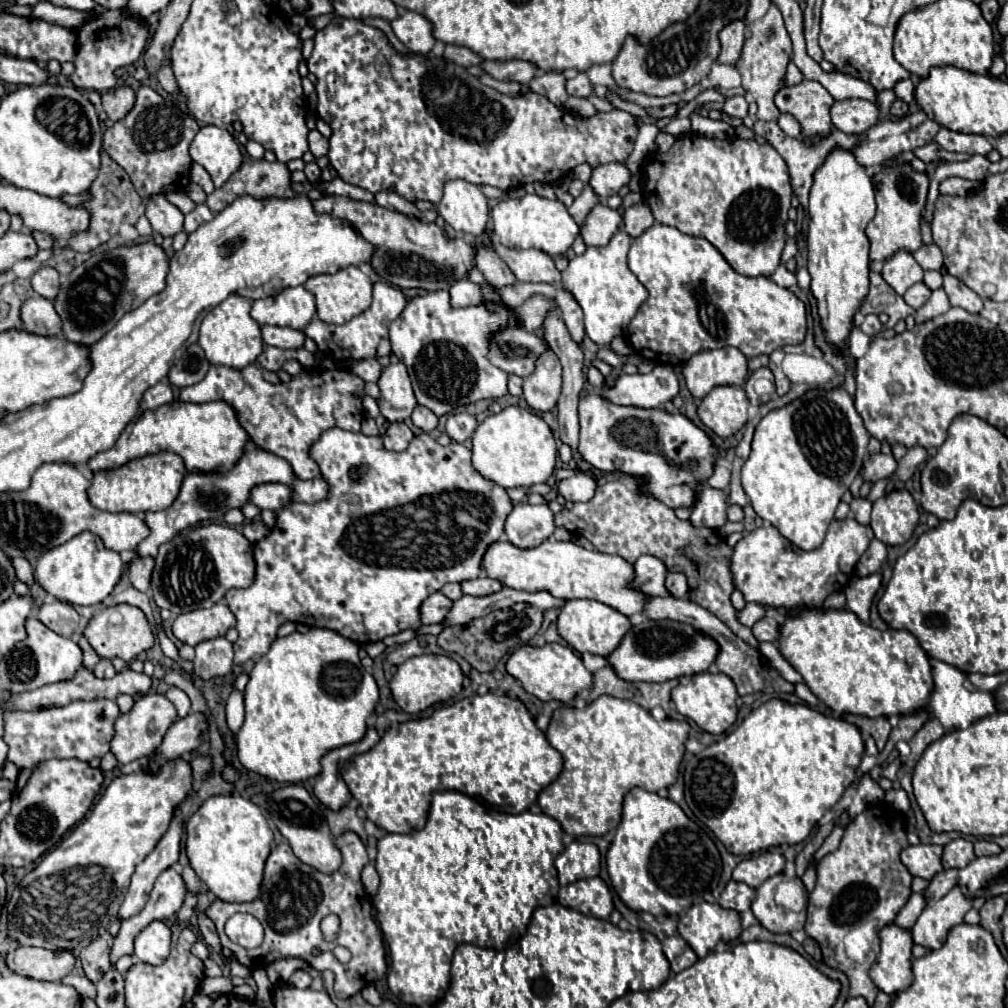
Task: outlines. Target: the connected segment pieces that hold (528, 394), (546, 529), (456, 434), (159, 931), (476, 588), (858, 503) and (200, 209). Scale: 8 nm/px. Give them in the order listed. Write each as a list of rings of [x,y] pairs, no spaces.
[[[545,344],[545,352],[537,358],[533,374],[523,378],[523,396],[535,412],[551,410],[561,394],[561,364],[555,352]]]
[[[519,502],[513,506],[513,512],[507,516],[505,534],[513,546],[531,548],[545,542],[555,530],[555,516],[547,504],[529,506]]]
[[[459,412],[459,414],[451,414],[447,418],[447,424],[445,424],[445,432],[451,440],[455,442],[465,442],[467,438],[473,436],[477,428],[477,420],[475,416],[467,414],[467,412]]]
[[[155,920],[135,938],[135,956],[145,964],[159,966],[167,960],[169,946],[171,946],[171,930],[163,922]]]
[[[479,576],[473,580],[463,580],[461,582],[461,590],[463,594],[471,594],[471,596],[487,596],[493,592],[499,592],[503,588],[503,584],[499,580],[487,578],[487,576]]]
[[[857,496],[857,498],[851,502],[851,510],[853,510],[857,522],[869,524],[869,514],[871,514],[871,500],[869,500],[869,498]]]
[[[199,204],[193,212],[189,212],[189,214],[185,216],[185,224],[183,224],[183,228],[185,228],[187,232],[193,232],[197,226],[201,226],[203,222],[209,222],[211,218],[213,218],[211,210],[209,210],[205,204]]]

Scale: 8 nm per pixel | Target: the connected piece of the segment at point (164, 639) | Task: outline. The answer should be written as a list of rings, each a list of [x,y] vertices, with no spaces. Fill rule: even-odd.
[[[161,628],[157,634],[159,643],[163,653],[173,659],[174,661],[178,661],[179,658],[179,651],[176,645],[167,637],[164,630]]]

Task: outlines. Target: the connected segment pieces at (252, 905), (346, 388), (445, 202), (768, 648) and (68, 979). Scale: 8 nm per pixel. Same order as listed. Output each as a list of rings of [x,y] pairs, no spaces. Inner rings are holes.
[[[355,832],[341,834],[337,844],[339,844],[343,862],[335,874],[323,874],[323,872],[317,872],[315,868],[309,868],[293,854],[293,850],[287,842],[275,846],[265,864],[265,878],[263,878],[263,886],[261,886],[261,896],[257,900],[245,902],[245,904],[229,904],[223,900],[215,900],[207,908],[205,914],[215,922],[221,944],[225,948],[231,948],[233,954],[237,956],[237,960],[243,966],[247,966],[249,970],[265,968],[263,964],[269,960],[273,962],[273,960],[281,960],[281,958],[301,958],[319,972],[333,970],[335,996],[339,1000],[347,1000],[349,996],[361,992],[361,988],[365,988],[367,984],[373,984],[385,976],[387,958],[385,958],[385,946],[383,946],[383,938],[379,934],[379,926],[373,920],[371,898],[367,896],[367,892],[361,884],[361,870],[371,862],[367,856],[365,844],[361,842],[361,838]],[[237,912],[253,914],[263,924],[265,938],[263,938],[261,946],[247,950],[239,944],[233,944],[225,936],[223,926]],[[329,914],[339,916],[339,932],[333,942],[323,940],[323,934],[319,930],[319,922]],[[333,946],[345,946],[351,952],[351,960],[347,964],[341,964],[331,952]],[[313,948],[321,948],[323,954],[313,956],[311,954]]]
[[[211,366],[199,384],[187,386],[179,392],[179,400],[197,404],[211,400],[229,402],[237,410],[249,438],[259,448],[289,460],[297,478],[311,480],[321,476],[317,462],[309,454],[311,442],[329,428],[359,432],[365,412],[357,394],[363,394],[363,384],[365,382],[349,370],[303,370],[291,382],[271,384],[263,380],[257,366],[247,366],[247,370]],[[273,398],[277,398],[277,404],[273,404]]]
[[[461,178],[445,184],[437,210],[453,230],[473,236],[481,236],[489,220],[487,198],[481,188]]]
[[[759,642],[759,652],[769,660],[769,664],[791,684],[797,684],[797,682],[803,682],[803,678],[797,674],[797,670],[781,656],[779,648],[775,642]]]
[[[69,974],[65,976],[63,980],[59,980],[63,984],[69,984],[73,986],[83,998],[95,998],[95,984],[91,984],[85,976],[75,976],[75,974]]]

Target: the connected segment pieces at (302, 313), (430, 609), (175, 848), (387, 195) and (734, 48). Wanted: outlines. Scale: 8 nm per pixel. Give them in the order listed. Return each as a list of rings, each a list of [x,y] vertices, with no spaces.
[[[289,286],[277,296],[255,300],[251,306],[251,316],[261,326],[271,324],[295,330],[305,330],[315,312],[315,296],[303,286]]]
[[[441,592],[431,594],[427,600],[423,600],[423,606],[419,608],[419,616],[421,616],[421,624],[437,624],[445,618],[447,610],[451,608],[451,600],[447,596],[443,596]]]
[[[181,810],[175,812],[175,818],[173,818],[167,834],[159,840],[155,850],[137,866],[135,874],[131,876],[129,890],[127,890],[125,900],[119,908],[121,920],[127,920],[127,918],[139,914],[139,910],[143,910],[143,906],[147,904],[151,886],[155,884],[157,876],[177,862],[181,834],[183,834],[183,826],[181,826],[179,816],[181,816]]]
[[[379,192],[375,194],[375,202],[383,208],[389,208],[389,210],[399,210],[401,214],[407,214],[407,218],[419,218],[421,212],[417,210],[415,204],[407,202],[405,198],[393,194],[393,192]]]
[[[735,20],[721,30],[721,34],[719,34],[721,52],[719,52],[719,58],[717,58],[719,64],[735,66],[735,62],[739,60],[741,48],[743,48],[743,28],[745,28],[745,22]]]

